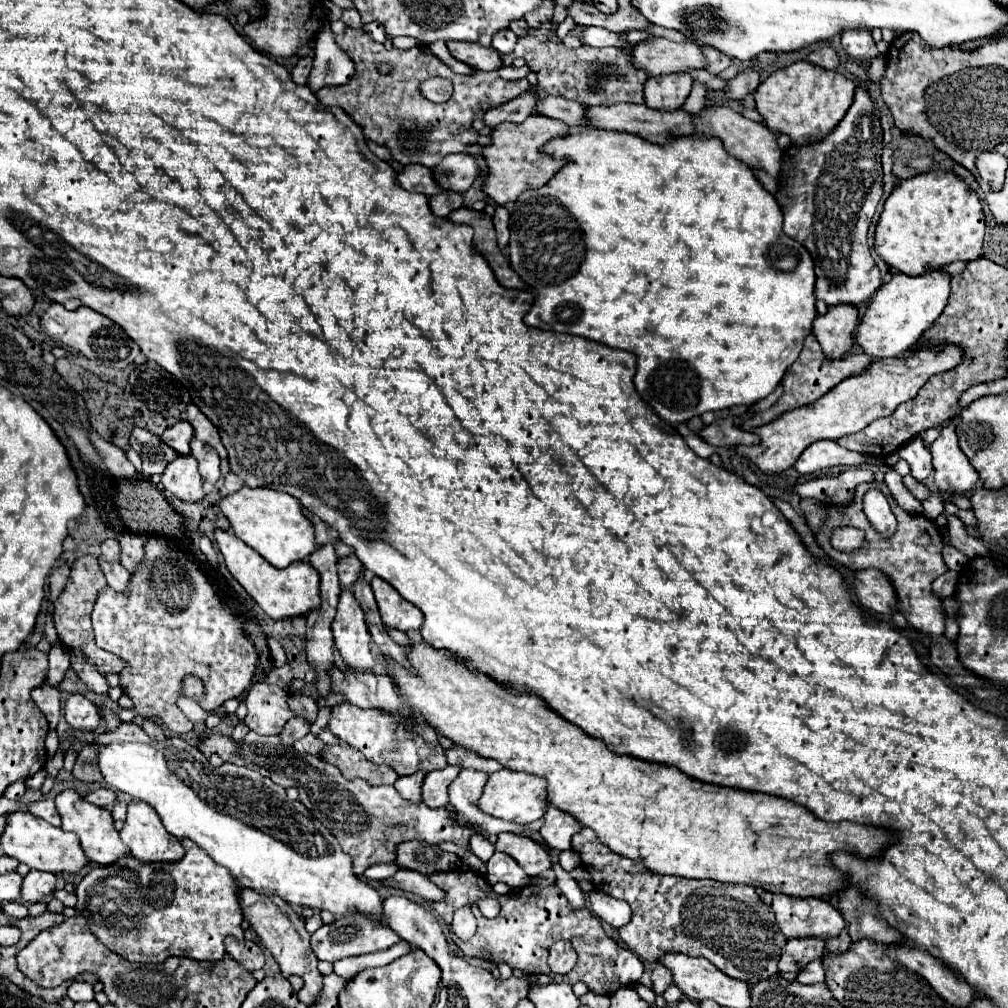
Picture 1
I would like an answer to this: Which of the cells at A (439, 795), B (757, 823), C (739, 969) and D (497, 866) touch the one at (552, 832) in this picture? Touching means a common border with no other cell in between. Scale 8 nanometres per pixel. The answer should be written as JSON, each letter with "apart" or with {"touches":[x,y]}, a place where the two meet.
{"A":"apart","B":{"touches":[566,813]},"C":{"touches":[572,837]},"D":"apart"}

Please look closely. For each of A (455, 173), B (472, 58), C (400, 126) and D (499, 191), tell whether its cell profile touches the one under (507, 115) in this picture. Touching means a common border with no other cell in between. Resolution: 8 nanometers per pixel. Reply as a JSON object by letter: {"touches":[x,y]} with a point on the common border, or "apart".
{"A":"apart","B":"apart","C":{"touches":[507,101]},"D":{"touches":[513,121]}}

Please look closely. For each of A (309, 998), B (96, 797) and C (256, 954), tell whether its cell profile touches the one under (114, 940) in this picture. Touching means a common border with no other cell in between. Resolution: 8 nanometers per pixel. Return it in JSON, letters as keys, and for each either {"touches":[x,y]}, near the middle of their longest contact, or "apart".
{"A":{"touches":[241,905]},"B":"apart","C":{"touches":[234,937]}}

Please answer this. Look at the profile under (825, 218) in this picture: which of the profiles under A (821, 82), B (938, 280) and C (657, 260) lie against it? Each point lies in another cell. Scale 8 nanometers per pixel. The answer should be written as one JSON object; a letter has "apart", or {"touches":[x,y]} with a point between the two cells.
{"A":{"touches":[834,126]},"B":{"touches":[873,295]},"C":{"touches":[798,241]}}

